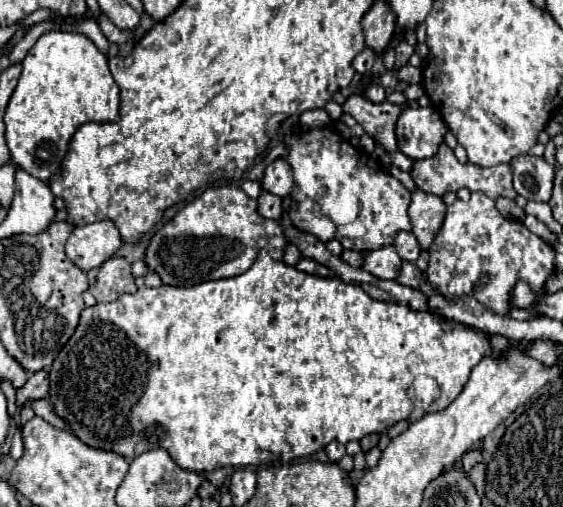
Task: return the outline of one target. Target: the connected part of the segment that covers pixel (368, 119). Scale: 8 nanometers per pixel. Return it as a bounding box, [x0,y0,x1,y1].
[343,94,405,152]

